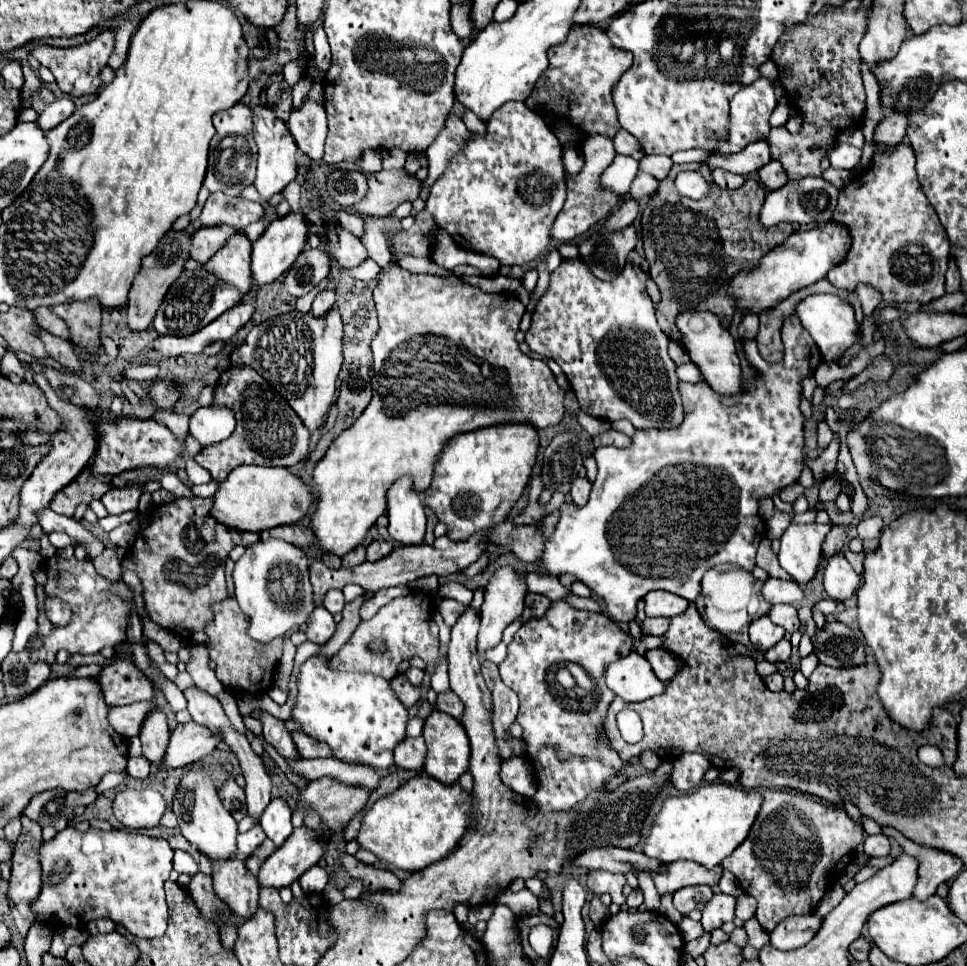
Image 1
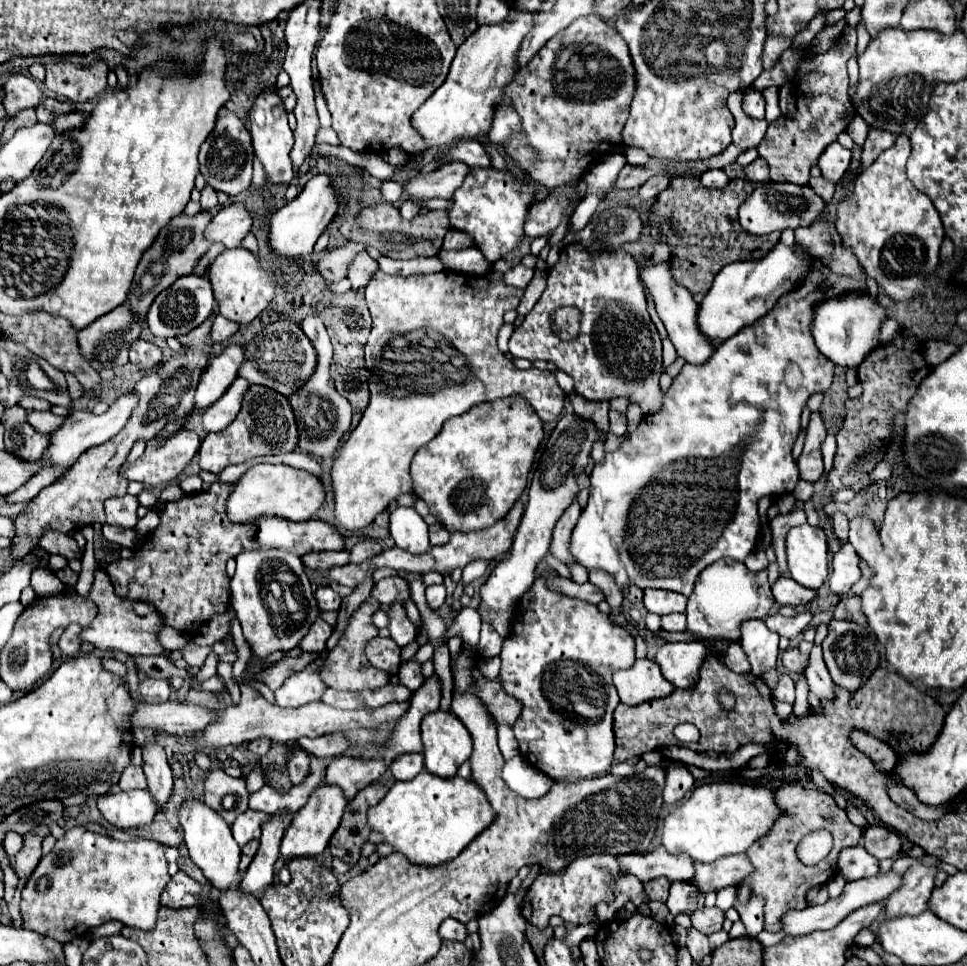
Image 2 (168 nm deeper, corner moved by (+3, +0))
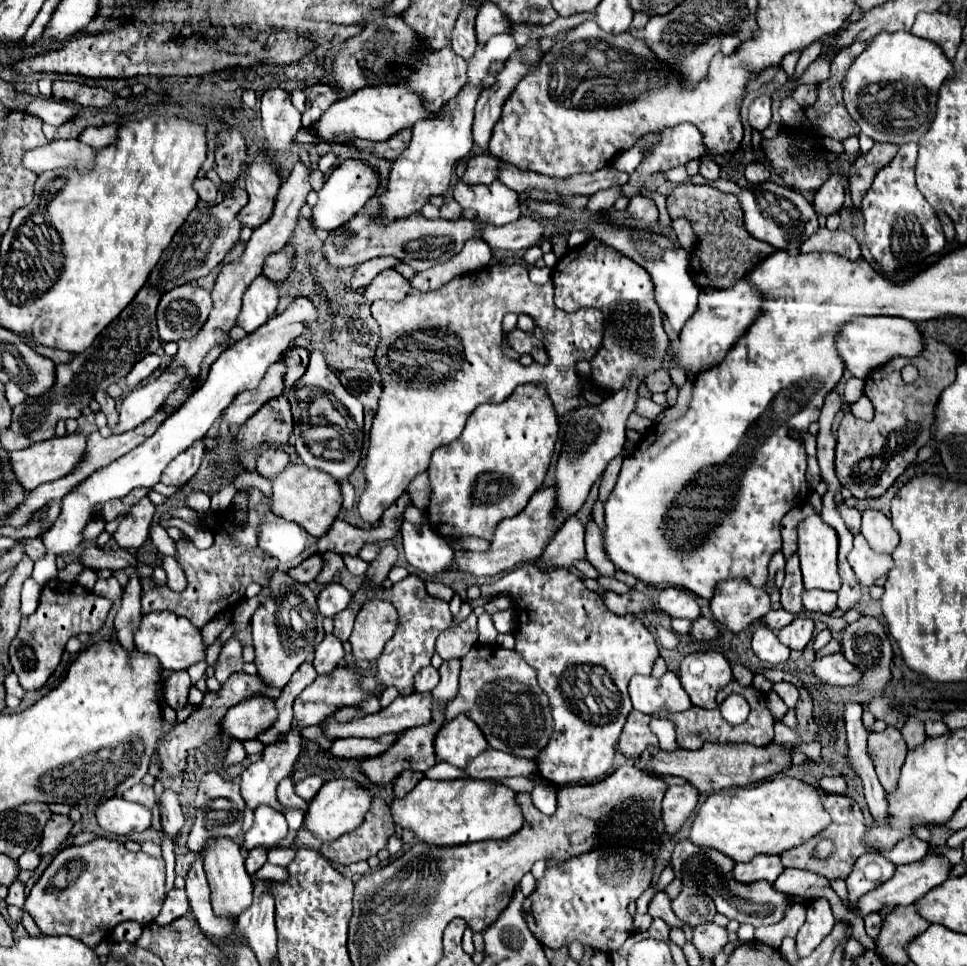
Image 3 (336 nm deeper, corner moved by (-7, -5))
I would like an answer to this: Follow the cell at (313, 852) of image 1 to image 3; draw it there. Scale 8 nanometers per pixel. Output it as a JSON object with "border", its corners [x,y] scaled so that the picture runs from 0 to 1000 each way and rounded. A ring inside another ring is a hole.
{"border":[[[358,805],[341,807],[329,818],[327,826],[319,832],[319,841],[314,845],[314,857],[333,872],[345,872],[354,863],[374,853],[376,843],[383,836],[383,830],[385,830],[385,822],[374,814],[370,814],[366,807],[358,807]]]}

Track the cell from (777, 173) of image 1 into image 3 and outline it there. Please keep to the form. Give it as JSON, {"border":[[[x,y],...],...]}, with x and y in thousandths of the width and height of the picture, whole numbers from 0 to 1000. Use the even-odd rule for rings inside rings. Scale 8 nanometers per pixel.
{"border":[[[776,168],[771,172],[771,186],[776,190],[786,190],[796,184],[796,174],[790,168]]]}

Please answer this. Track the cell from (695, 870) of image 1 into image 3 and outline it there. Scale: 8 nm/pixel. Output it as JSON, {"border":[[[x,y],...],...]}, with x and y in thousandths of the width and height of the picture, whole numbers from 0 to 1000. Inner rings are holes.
{"border":[[[780,886],[776,892],[763,892],[757,901],[759,911],[767,915],[778,915],[784,911],[800,913],[811,903],[807,886]]]}

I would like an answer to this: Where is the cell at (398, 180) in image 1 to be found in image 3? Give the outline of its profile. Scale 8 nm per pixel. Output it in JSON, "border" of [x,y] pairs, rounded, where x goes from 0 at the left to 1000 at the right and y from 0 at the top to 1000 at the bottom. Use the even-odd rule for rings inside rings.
{"border":[[[507,159],[490,161],[482,170],[478,186],[484,190],[509,190],[513,186],[515,170],[517,168],[511,166],[511,161],[507,161]]]}

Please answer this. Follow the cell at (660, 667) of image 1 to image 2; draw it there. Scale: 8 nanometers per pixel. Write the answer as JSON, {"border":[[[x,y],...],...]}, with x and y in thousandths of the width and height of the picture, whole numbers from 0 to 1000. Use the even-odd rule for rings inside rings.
{"border":[[[726,664],[689,666],[680,672],[678,686],[693,707],[697,707],[701,713],[709,713],[718,711],[718,707],[722,705],[722,695],[730,678],[732,670]]]}

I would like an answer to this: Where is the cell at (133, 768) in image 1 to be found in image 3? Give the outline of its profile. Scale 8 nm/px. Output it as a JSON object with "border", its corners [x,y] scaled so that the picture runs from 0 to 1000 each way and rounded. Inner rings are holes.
{"border":[[[141,812],[137,814],[134,818],[128,820],[128,826],[130,828],[137,828],[137,830],[145,830],[149,834],[159,834],[161,832],[161,822],[159,822],[159,816],[157,814],[151,814],[151,812]]]}

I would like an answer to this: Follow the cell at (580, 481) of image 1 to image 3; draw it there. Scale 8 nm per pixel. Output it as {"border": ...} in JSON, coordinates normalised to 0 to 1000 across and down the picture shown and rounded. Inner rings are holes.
{"border":[[[598,534],[587,536],[581,547],[571,555],[563,573],[560,586],[575,586],[575,588],[592,588],[594,582],[606,580],[604,571],[604,542]]]}

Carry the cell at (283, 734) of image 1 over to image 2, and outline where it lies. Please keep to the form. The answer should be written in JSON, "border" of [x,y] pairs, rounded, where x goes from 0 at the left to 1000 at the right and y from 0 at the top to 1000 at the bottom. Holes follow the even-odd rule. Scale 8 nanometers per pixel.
{"border":[[[306,775],[300,780],[300,790],[298,790],[298,802],[304,813],[310,813],[321,800],[321,784],[312,777]]]}

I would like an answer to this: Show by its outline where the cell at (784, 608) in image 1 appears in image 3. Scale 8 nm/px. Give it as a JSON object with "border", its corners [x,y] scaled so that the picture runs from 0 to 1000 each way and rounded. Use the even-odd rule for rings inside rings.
{"border":[[[825,638],[819,646],[805,652],[805,660],[811,669],[819,673],[831,673],[831,669],[840,660],[840,652],[842,652],[842,644],[834,638]]]}

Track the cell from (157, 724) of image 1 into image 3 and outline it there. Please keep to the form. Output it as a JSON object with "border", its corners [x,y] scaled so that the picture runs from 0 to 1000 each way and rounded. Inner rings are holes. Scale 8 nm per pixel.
{"border":[[[170,818],[163,836],[165,836],[170,861],[174,865],[184,865],[190,855],[190,845],[188,845],[188,834],[186,834],[184,822],[180,818]]]}

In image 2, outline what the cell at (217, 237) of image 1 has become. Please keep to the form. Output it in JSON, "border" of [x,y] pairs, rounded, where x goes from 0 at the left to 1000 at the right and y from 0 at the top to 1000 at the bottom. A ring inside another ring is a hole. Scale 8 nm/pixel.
{"border":[[[240,210],[236,214],[230,214],[221,223],[221,227],[211,239],[211,245],[217,247],[219,252],[228,249],[234,256],[246,256],[252,243],[259,239],[259,235],[261,235],[261,225],[254,212]]]}

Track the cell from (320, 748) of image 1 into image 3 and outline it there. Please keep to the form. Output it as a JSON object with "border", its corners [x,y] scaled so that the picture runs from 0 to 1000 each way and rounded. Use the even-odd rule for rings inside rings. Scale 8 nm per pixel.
{"border":[[[410,760],[393,762],[389,766],[376,766],[376,764],[345,766],[341,781],[347,785],[381,785],[381,783],[389,783],[393,778],[399,778],[407,766],[410,766]]]}

